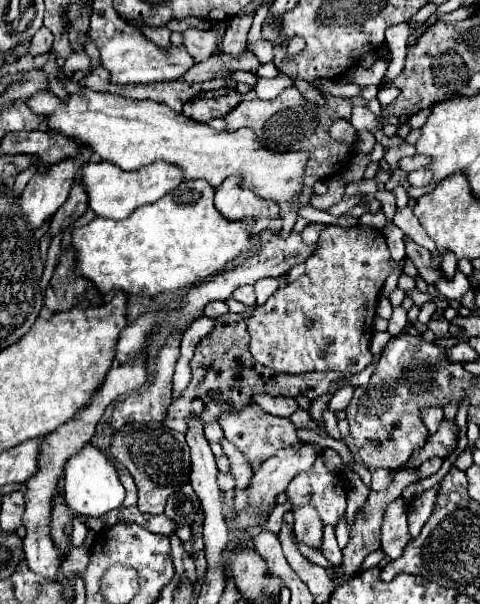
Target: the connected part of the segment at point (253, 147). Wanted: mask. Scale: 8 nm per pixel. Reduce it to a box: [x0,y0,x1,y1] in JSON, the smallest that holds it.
[29,88,309,238]

